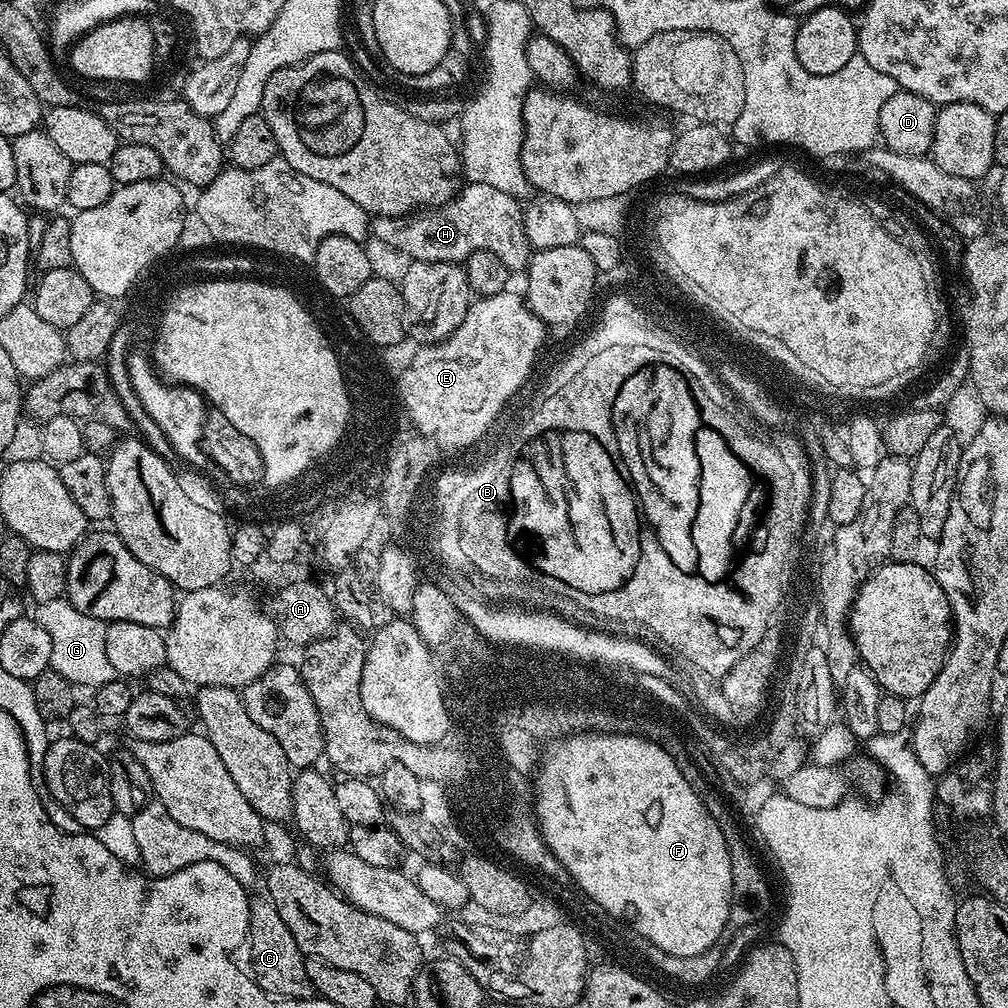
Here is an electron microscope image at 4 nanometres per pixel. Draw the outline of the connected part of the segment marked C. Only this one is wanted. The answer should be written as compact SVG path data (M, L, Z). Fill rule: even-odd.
M267 898L253 899L250 904L248 933L234 953L238 970L253 980L262 991L273 998L313 999L312 983L306 974L304 953L298 950L294 934L282 922L278 910Z

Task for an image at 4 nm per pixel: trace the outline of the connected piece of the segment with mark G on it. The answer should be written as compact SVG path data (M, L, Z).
M63 597L35 607L34 618L51 640L50 666L68 679L75 687L88 686L94 690L106 682L117 679L117 672L106 653L105 630L107 623L93 616L82 614Z

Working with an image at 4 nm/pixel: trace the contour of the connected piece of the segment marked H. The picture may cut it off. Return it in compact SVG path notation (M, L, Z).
M465 183L454 199L440 208L408 213L407 216L377 216L371 221L370 232L386 246L394 247L415 262L450 262L463 265L470 254L490 250L502 258L509 273L523 273L534 251L526 238L524 208L517 197L492 186Z

